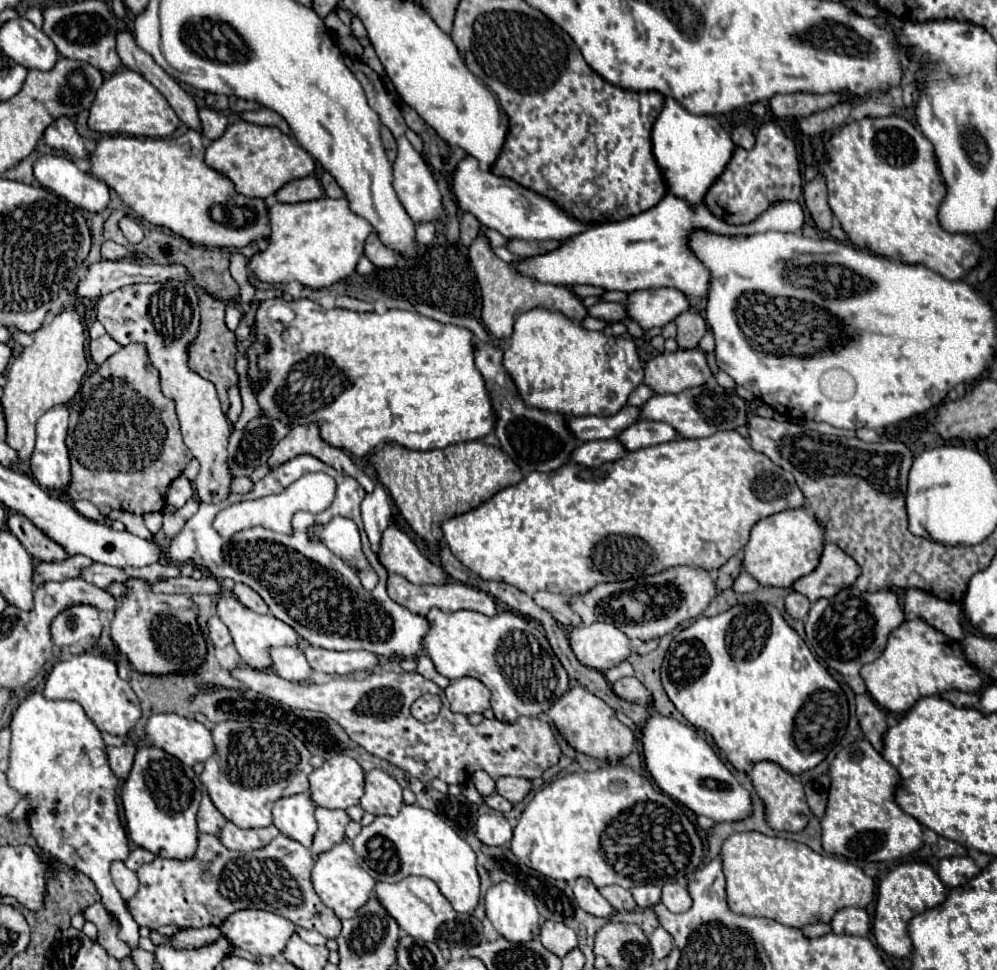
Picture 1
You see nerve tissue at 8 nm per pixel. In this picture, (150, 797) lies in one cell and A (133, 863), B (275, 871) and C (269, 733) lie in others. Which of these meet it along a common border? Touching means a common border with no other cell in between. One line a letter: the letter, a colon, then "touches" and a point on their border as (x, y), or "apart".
A: touches (145, 849)
B: touches (182, 859)
C: touches (201, 783)

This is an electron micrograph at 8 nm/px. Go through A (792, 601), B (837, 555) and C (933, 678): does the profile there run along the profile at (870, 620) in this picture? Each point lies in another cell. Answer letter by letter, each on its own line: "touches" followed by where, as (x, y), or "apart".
A: touches (808, 612)
B: touches (834, 595)
C: touches (876, 658)

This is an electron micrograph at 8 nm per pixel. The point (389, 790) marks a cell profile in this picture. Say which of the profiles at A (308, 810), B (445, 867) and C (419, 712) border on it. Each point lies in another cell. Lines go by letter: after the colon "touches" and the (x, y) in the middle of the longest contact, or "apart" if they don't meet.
A: apart
B: touches (390, 815)
C: apart

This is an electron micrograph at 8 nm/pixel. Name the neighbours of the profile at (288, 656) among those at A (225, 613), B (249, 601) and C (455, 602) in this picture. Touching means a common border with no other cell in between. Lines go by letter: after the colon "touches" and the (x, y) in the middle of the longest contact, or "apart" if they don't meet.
A: touches (279, 645)
B: apart
C: apart

